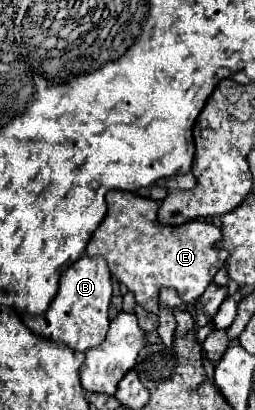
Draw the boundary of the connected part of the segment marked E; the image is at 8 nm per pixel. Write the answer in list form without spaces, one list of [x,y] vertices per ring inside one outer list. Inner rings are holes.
[[[111,190],[105,200],[107,214],[93,232],[85,252],[89,256],[101,254],[111,274],[135,294],[137,304],[147,312],[157,314],[161,288],[175,288],[185,304],[195,302],[213,282],[217,270],[225,266],[229,254],[215,248],[215,242],[221,238],[221,230],[215,224],[205,220],[191,220],[179,226],[159,224],[157,204],[133,192]]]

